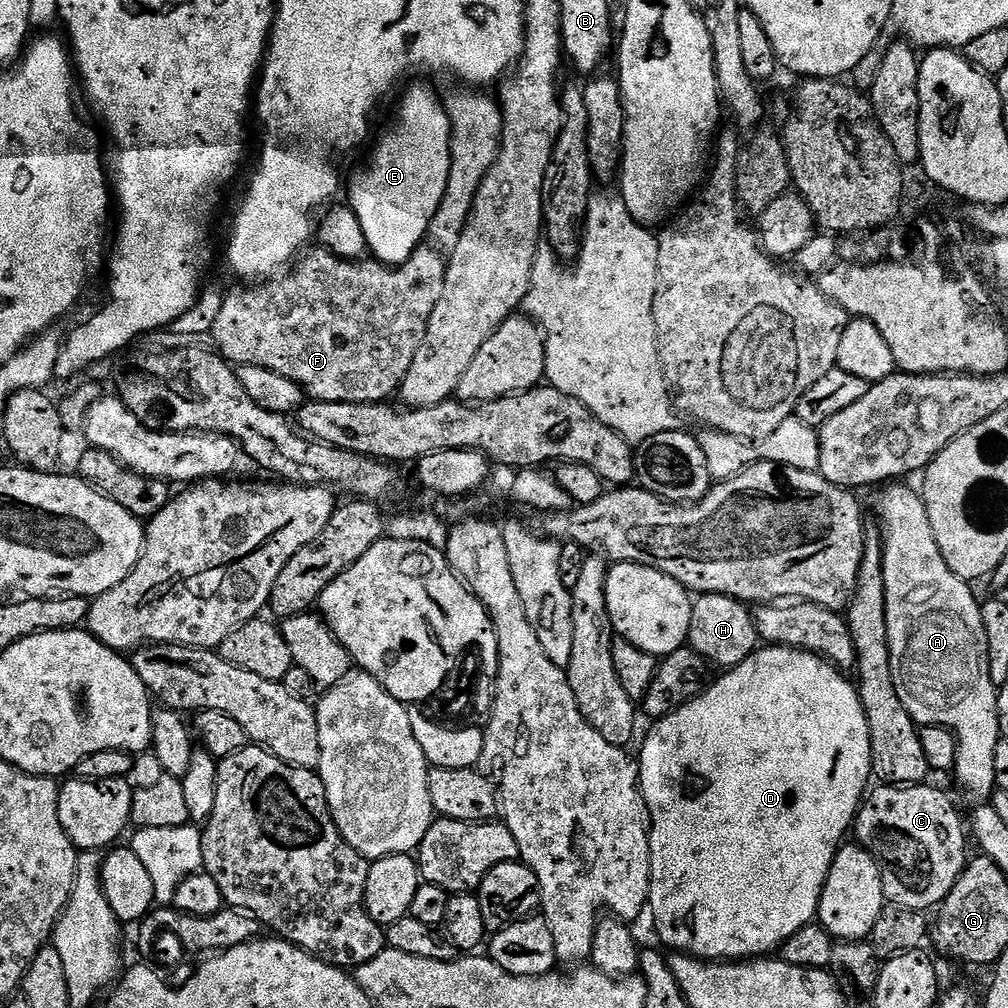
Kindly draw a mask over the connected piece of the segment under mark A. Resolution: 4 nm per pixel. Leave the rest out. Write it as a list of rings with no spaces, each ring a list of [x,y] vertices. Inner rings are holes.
[[[892,482],[883,489],[880,496],[880,536],[884,539],[882,547],[882,567],[884,570],[884,597],[886,598],[886,630],[888,631],[888,649],[890,650],[890,670],[894,690],[898,690],[898,698],[902,706],[911,714],[912,719],[920,726],[939,726],[948,728],[956,736],[956,766],[954,777],[972,796],[988,798],[996,788],[994,778],[994,750],[998,750],[998,742],[1002,739],[1000,731],[1000,698],[998,686],[990,678],[990,658],[988,657],[988,643],[986,642],[986,626],[982,626],[981,601],[976,600],[972,593],[973,585],[969,581],[958,578],[950,566],[946,566],[946,558],[942,558],[942,550],[938,550],[938,542],[934,538],[934,530],[930,530],[930,518],[924,505],[924,497],[919,491],[907,488],[907,483]]]

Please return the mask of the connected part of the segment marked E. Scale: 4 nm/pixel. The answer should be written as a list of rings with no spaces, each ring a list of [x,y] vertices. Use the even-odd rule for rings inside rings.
[[[416,84],[405,94],[400,113],[396,116],[396,125],[388,128],[380,136],[376,149],[372,152],[372,161],[352,181],[347,181],[346,196],[352,213],[362,222],[362,234],[366,234],[368,251],[382,264],[395,266],[405,264],[416,248],[425,243],[428,228],[432,225],[434,214],[446,194],[446,182],[450,178],[452,161],[452,123],[443,99],[436,97],[432,88]]]

